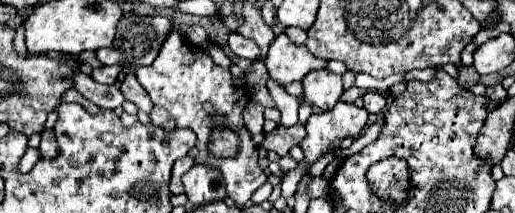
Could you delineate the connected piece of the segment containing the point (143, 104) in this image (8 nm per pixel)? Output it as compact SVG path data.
M130 72L128 76L126 76L126 80L122 82L122 94L124 94L124 98L126 100L130 100L130 102L134 102L136 106L138 106L138 110L144 110L144 112L152 112L152 108L154 108L154 104L152 104L152 100L148 98L148 94L144 92L144 88L140 86L140 82L136 80L136 76Z

